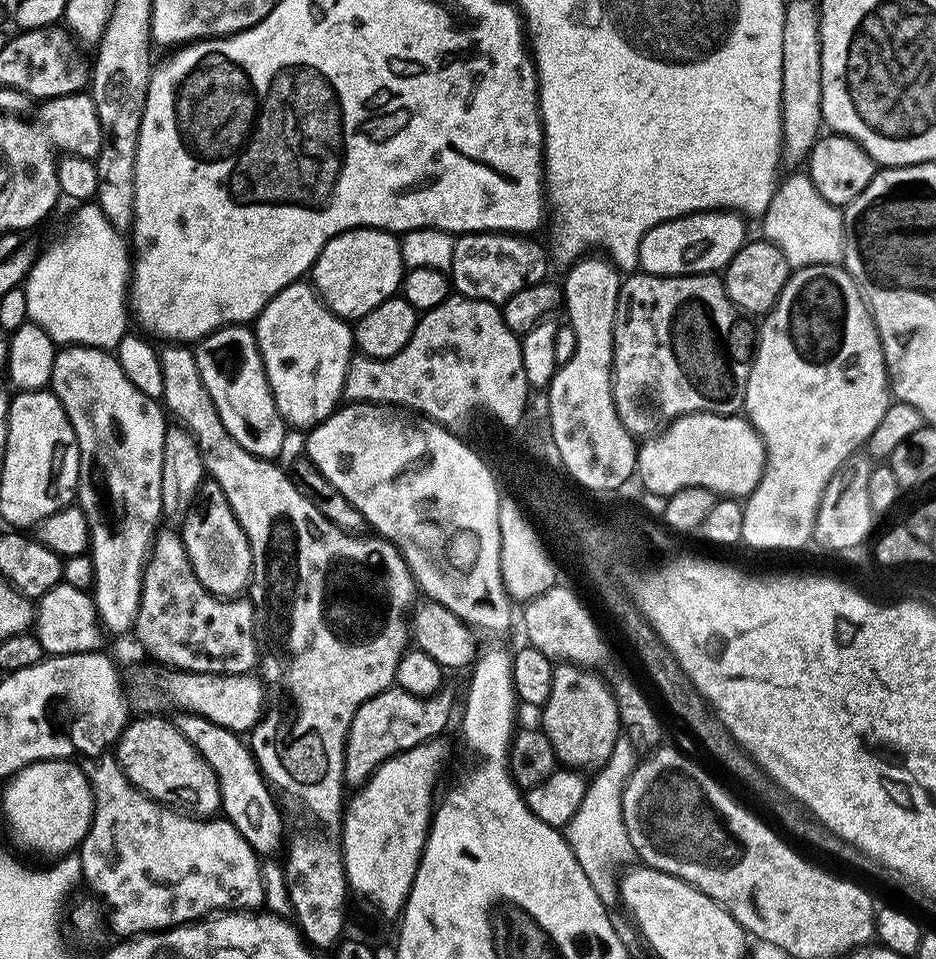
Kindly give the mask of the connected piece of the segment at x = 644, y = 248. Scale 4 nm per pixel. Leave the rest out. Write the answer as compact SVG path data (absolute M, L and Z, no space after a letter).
M731 210L691 212L662 222L642 238L638 246L638 264L655 276L693 276L703 272L719 273L738 254L749 235L745 217Z

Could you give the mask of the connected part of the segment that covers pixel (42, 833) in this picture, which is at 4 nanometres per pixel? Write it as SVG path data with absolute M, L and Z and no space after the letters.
M38 760L33 764L26 764L18 771L13 773L8 784L4 788L4 816L8 819L8 828L25 844L28 848L33 848L36 852L56 852L55 854L68 854L73 850L79 849L80 844L84 841L84 835L88 833L88 828L92 825L92 787L86 778L83 767L79 763L67 760Z

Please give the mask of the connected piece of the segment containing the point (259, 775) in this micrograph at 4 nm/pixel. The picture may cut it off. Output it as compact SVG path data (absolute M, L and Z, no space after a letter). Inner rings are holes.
M199 716L196 724L200 724L200 728L196 728L196 736L204 740L204 744L200 744L197 750L202 754L202 758L206 758L206 762L218 778L223 815L234 827L240 829L242 838L246 838L246 842L250 842L250 846L255 848L257 853L276 854L272 852L278 851L279 848L281 851L286 832L283 832L283 822L276 820L280 808L276 805L275 798L268 793L269 781L265 773L260 771L260 765L256 763L251 747L244 740L238 744L216 744L216 740L232 740L237 733L216 736L216 732L220 732L222 726L212 728L212 732L208 732L208 719L205 716ZM216 748L220 748L220 756L216 756Z

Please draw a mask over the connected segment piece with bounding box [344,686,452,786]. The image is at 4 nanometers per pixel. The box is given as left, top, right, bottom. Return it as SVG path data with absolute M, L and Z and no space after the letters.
M393 686L362 702L358 714L354 714L354 722L350 722L345 742L345 781L349 785L363 786L384 760L437 739L451 716L452 696L447 690L433 692L431 696L415 696Z

